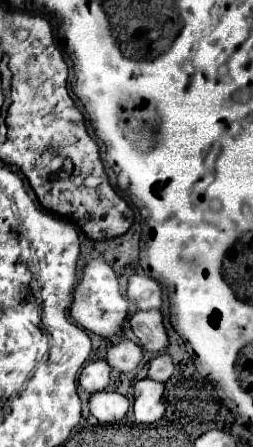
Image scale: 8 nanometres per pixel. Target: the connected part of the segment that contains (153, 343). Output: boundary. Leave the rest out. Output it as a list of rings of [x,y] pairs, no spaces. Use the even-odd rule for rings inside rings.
[[[136,310],[128,322],[144,350],[152,354],[166,350],[168,336],[164,330],[162,314],[158,310]]]

